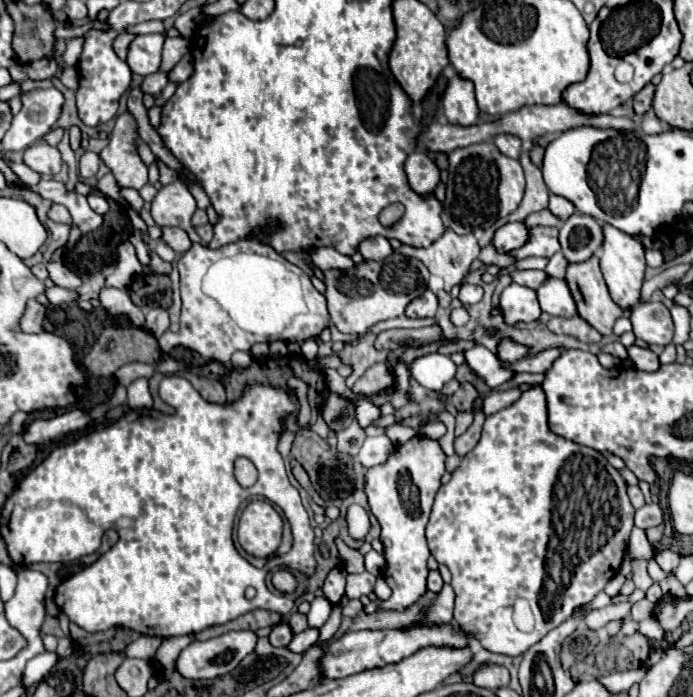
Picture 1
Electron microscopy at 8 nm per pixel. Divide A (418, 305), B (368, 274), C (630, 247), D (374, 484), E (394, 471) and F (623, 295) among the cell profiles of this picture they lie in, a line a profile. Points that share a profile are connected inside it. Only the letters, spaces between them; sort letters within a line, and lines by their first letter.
A
B
C F
D E

